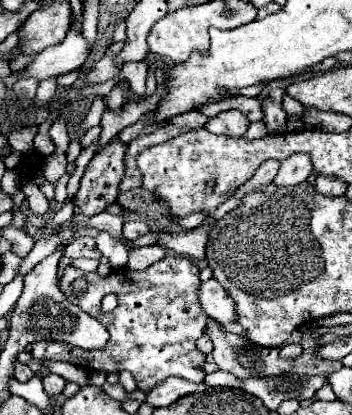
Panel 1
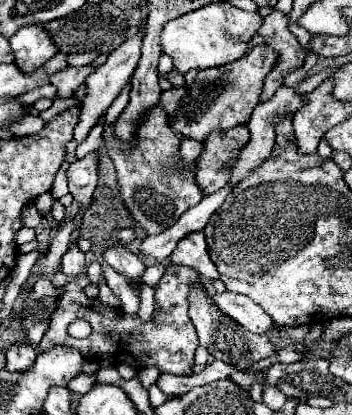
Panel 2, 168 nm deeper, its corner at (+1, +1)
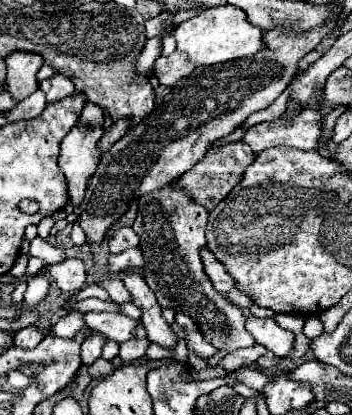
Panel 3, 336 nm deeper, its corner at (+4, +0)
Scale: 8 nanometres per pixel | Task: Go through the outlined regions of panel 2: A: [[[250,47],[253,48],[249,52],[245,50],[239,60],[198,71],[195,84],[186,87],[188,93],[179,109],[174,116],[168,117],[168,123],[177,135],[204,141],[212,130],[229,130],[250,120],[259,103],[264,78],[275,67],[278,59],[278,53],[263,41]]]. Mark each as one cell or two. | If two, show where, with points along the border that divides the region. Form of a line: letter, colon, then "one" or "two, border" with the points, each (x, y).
A: one

